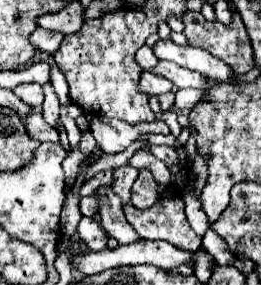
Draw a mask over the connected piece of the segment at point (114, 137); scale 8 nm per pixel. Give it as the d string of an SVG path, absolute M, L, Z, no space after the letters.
M94 115L90 119L90 131L92 131L98 147L106 154L117 154L124 151L142 133L170 133L166 123L162 123L162 121L130 125L126 121L100 117L100 115Z

